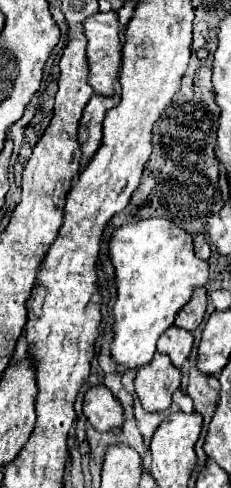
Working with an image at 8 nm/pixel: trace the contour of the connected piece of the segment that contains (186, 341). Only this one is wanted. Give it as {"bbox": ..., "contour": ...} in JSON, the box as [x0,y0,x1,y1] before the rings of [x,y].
{"bbox":[158,326,194,368],"contour":[[[170,326],[164,336],[160,336],[158,340],[158,352],[164,352],[170,356],[172,364],[176,368],[182,366],[182,362],[190,356],[194,344],[194,336],[188,330],[182,330],[178,326]]]}

